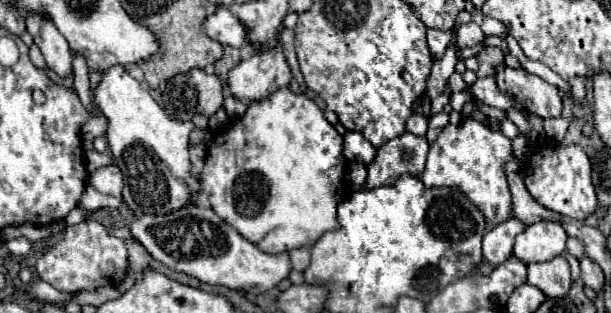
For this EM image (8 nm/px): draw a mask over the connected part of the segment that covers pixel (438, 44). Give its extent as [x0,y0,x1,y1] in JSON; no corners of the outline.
[427,28,453,60]

